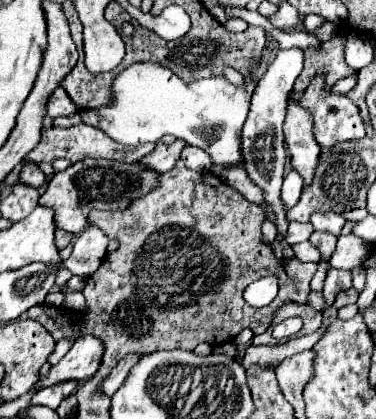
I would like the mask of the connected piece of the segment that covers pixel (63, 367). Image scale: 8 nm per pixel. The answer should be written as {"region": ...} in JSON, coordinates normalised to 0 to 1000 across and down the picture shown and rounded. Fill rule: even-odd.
{"region":[[[218,800],[213,809],[202,809],[191,833],[160,857],[160,866],[144,871],[133,890],[112,900],[96,919],[112,928],[186,905],[229,909],[261,885],[271,847],[277,847],[277,823],[266,819],[266,809],[255,809],[250,800]]]}

